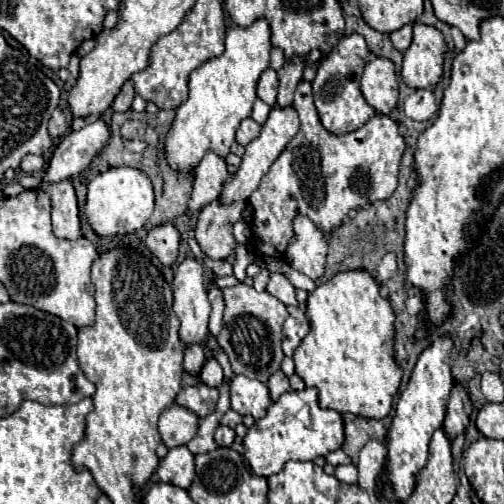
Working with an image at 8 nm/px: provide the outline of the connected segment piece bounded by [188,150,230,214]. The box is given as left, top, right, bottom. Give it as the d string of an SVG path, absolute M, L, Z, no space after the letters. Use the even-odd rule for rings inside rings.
M208 150L204 154L204 158L200 160L200 164L196 166L194 192L190 198L188 214L196 214L196 212L200 212L202 206L214 202L220 196L228 178L230 178L230 174L226 170L226 160L218 154L214 154L212 150Z

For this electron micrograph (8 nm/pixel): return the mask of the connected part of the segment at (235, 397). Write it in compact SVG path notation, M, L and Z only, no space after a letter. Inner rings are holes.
M246 376L232 378L230 398L232 398L232 410L236 410L240 416L252 416L254 420L264 418L272 402L268 388L262 382L250 380Z

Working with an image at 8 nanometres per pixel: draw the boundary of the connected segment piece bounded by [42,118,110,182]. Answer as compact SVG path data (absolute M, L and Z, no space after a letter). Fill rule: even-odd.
M96 118L90 120L82 130L64 134L60 144L54 148L52 158L42 176L44 182L62 182L88 168L92 158L106 146L110 138L108 126Z

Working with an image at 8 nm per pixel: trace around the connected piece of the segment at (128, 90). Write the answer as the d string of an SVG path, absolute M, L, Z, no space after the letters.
M126 80L124 86L122 86L122 90L120 90L120 94L114 98L112 110L116 110L116 112L126 112L126 110L130 108L130 104L132 104L132 98L134 98L134 86L132 86L130 80Z

